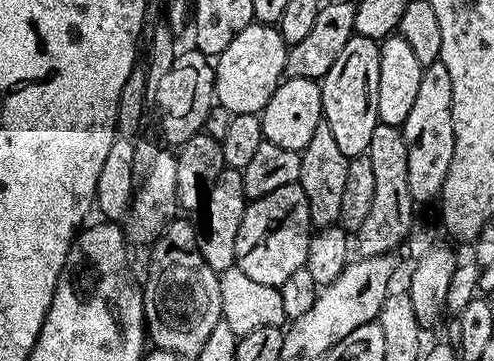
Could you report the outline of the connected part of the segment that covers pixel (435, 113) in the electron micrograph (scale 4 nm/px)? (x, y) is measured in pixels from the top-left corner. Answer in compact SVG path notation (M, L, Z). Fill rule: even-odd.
M436 61L424 66L419 79L419 92L415 95L415 107L411 107L411 115L407 115L403 126L407 143L407 187L411 187L414 202L429 201L438 196L443 187L443 179L447 179L447 171L451 167L451 155L455 151L455 131L453 130L453 96L451 95L451 74L443 62Z

